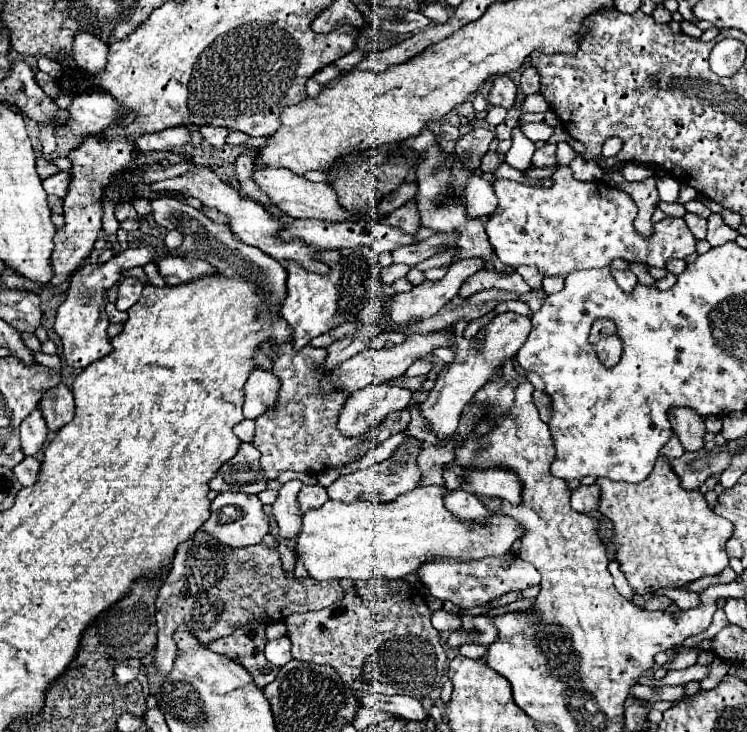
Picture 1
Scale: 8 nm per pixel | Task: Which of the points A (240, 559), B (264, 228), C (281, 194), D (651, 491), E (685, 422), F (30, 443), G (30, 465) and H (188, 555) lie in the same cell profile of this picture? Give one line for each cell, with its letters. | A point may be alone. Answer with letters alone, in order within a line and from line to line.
A H
B
C
D
E
F
G

